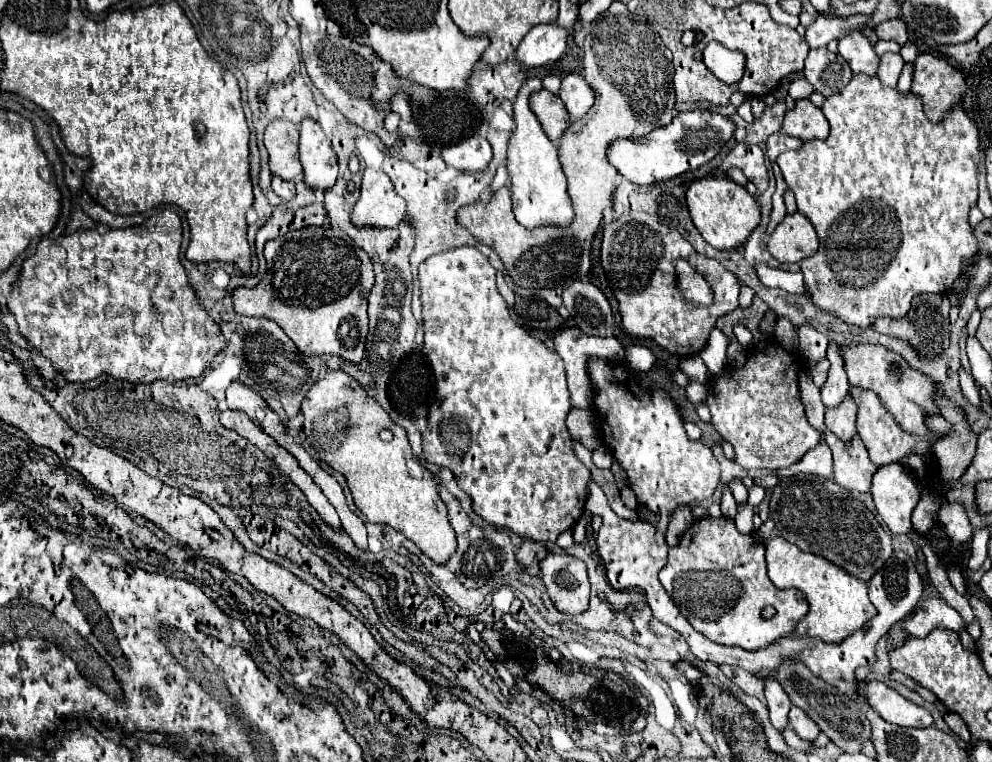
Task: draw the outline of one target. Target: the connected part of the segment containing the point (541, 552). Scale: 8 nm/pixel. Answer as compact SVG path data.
M524 541L522 545L520 545L520 549L516 551L516 561L524 567L524 571L528 573L528 575L538 575L540 571L538 571L538 563L540 563L540 559L544 559L548 555L548 549L546 547L540 547L540 545L536 545L536 543L528 543L528 541Z

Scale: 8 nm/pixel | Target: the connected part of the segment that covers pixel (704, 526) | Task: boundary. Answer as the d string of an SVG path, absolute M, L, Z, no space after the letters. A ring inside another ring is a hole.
M704 517L692 523L692 527L682 535L680 545L668 551L668 563L660 571L660 583L680 609L680 613L688 619L688 623L706 635L710 641L720 645L736 645L746 651L764 649L770 643L778 641L780 637L794 631L796 623L808 613L806 597L800 589L776 589L766 575L766 559L764 559L764 545L754 539L752 535L740 535L732 519L720 517ZM764 605L772 605L776 615L772 619L762 619L760 611Z

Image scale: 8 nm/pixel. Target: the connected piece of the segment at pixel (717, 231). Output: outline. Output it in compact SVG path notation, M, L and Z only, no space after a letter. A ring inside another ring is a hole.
M710 175L696 179L686 191L686 201L690 209L690 217L704 237L716 249L736 249L746 243L750 233L760 223L760 207L758 201L746 191L746 187L734 183L726 175Z

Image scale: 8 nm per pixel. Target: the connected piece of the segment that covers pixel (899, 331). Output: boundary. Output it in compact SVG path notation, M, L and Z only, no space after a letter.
M918 295L912 301L912 311L908 313L908 317L904 317L904 319L878 319L872 327L878 333L904 339L906 343L912 345L912 349L916 353L920 353L920 359L934 359L940 353L944 353L950 345L948 311L950 311L950 301L946 295Z

